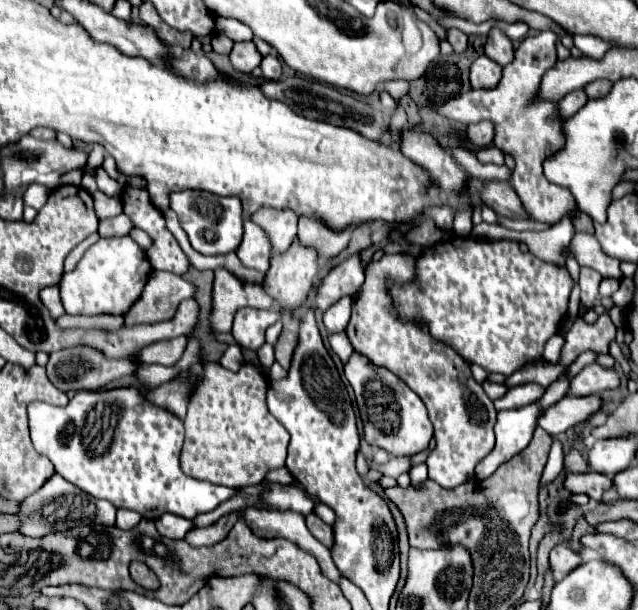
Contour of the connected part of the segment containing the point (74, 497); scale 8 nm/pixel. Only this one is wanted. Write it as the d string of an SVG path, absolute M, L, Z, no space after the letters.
M51 476L35 494L25 498L23 502L25 504L19 512L19 516L23 518L23 528L19 532L27 534L27 536L45 536L49 532L63 532L67 528L73 528L73 526L79 526L79 524L91 524L91 522L93 524L105 524L105 526L115 524L121 530L131 530L141 520L141 516L137 512L119 508L116 512L115 522L115 508L109 502L97 500L97 498L85 494L77 486L69 484L63 476Z

